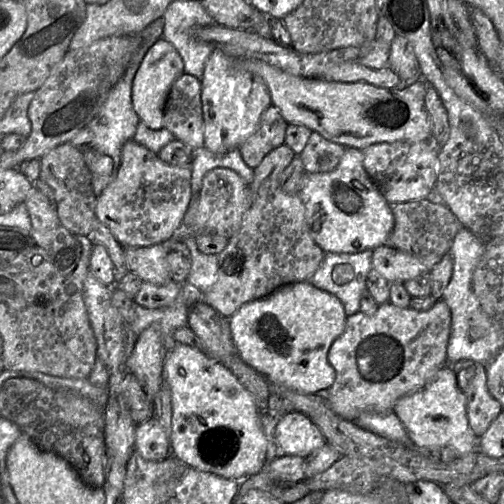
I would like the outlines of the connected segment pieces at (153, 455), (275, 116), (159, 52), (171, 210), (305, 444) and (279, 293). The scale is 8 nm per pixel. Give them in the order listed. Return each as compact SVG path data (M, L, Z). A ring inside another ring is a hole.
M153 417L136 425L134 450L145 460L161 461L171 455L170 436Z
M272 104L267 107L256 131L238 148L247 166L254 170L267 154L285 144L287 127L288 122L278 108Z
M161 37L145 54L133 79L131 102L134 111L149 128L163 127L164 106L172 83L184 73L183 60L176 48Z
M134 139L124 143L115 179L96 201L96 216L125 247L150 247L169 240L191 201L191 167L171 166Z
M298 411L277 420L275 440L280 454L300 457L308 457L327 443L311 418Z
M306 281L285 285L265 298L243 304L230 318L230 328L240 358L264 376L272 387L316 394L329 389L335 381L336 372L328 361L328 352L333 342L344 332L346 319L344 307L336 296Z

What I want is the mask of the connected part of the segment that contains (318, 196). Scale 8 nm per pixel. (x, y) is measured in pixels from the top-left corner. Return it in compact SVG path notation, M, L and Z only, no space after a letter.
M346 148L337 168L327 173L305 172L301 178L299 197L305 206L305 219L311 237L325 252L358 254L384 246L394 228L391 205L364 169L364 156L361 150Z

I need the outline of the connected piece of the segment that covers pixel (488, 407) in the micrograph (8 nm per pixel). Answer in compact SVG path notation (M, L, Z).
M459 360L451 368L465 396L469 426L475 437L480 438L503 410L488 390L486 365L472 360Z

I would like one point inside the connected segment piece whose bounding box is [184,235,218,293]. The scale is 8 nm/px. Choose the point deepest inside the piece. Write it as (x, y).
(203, 274)

